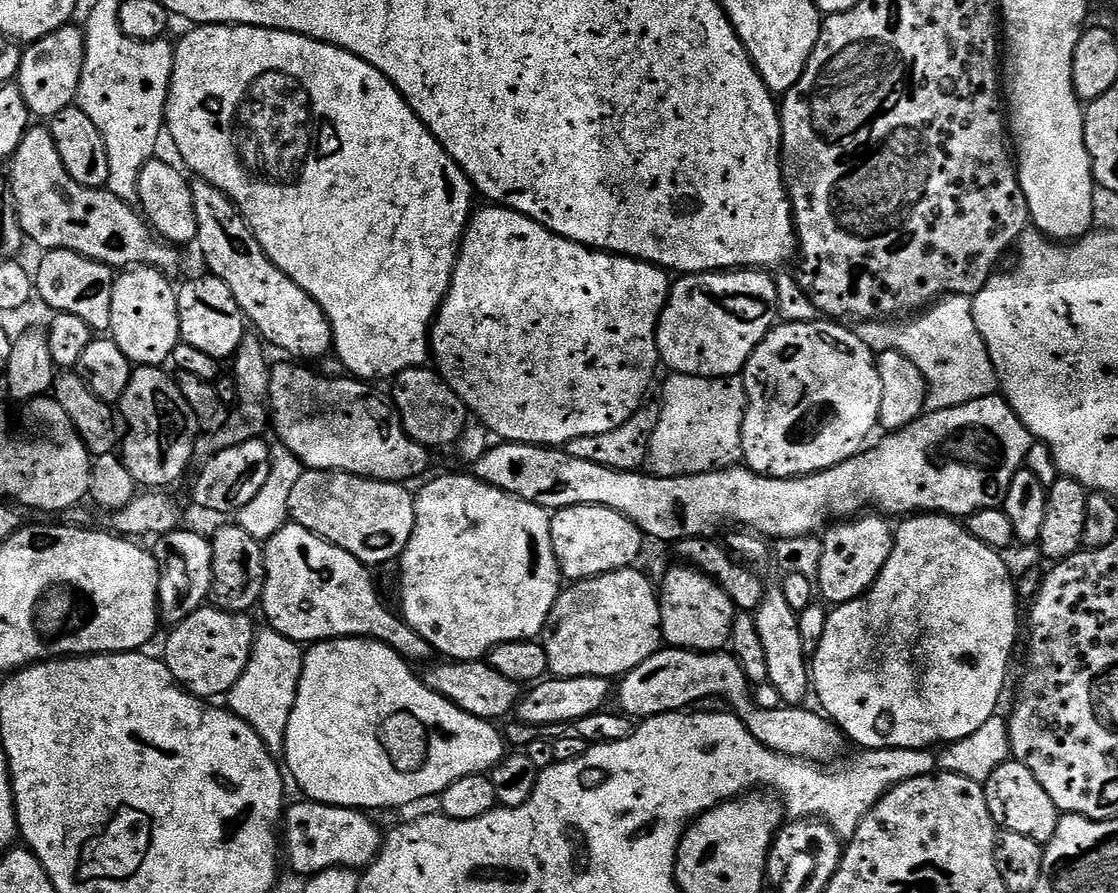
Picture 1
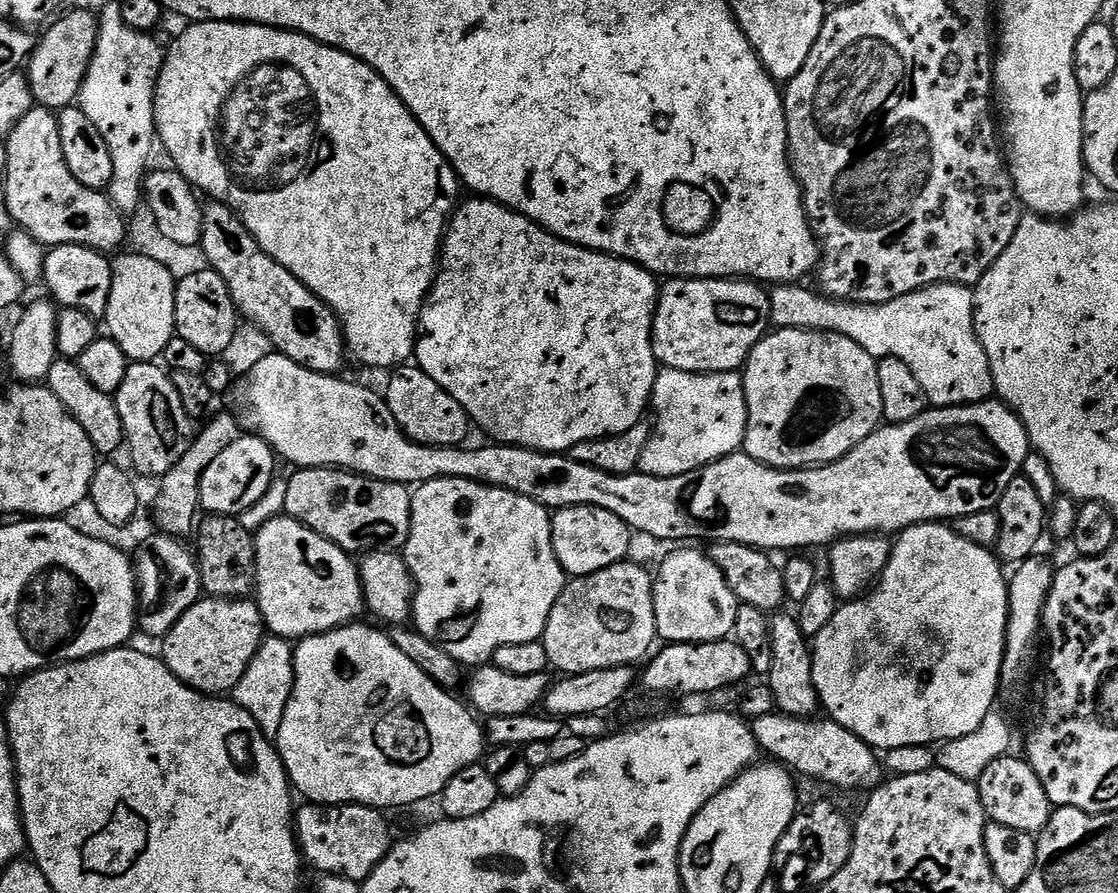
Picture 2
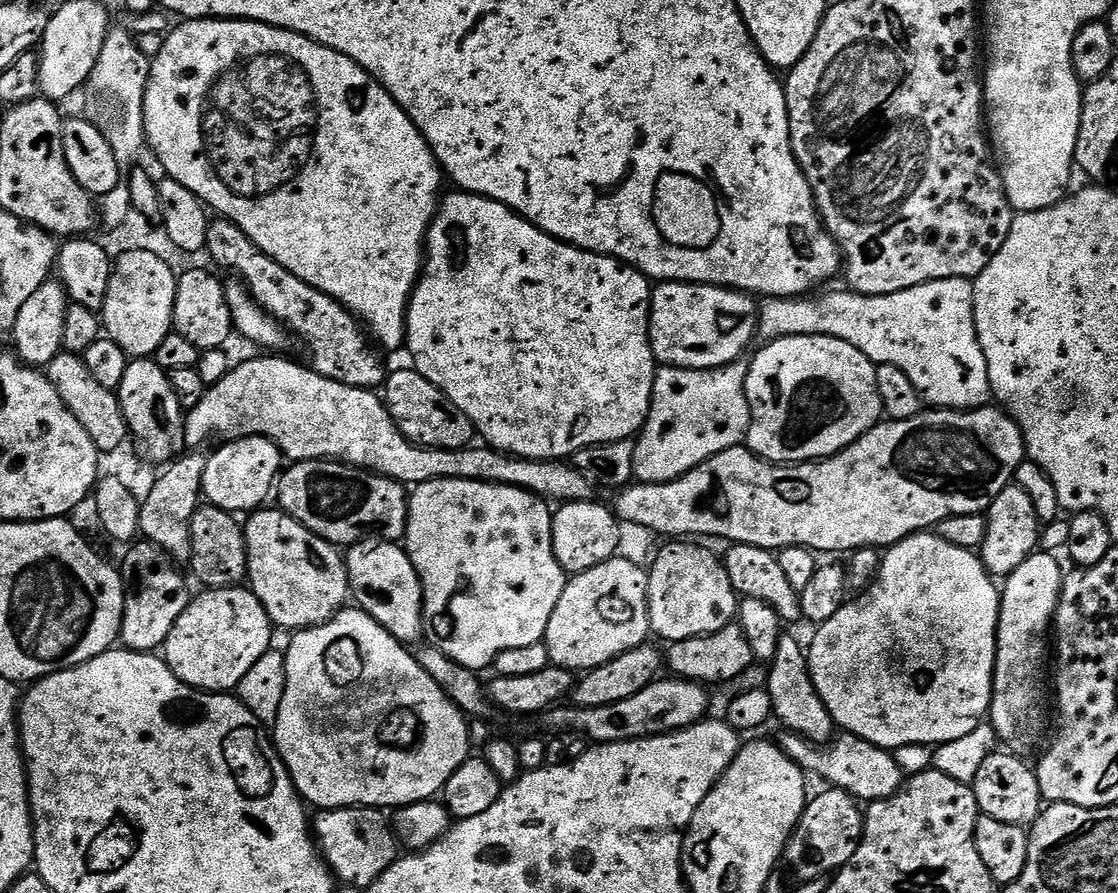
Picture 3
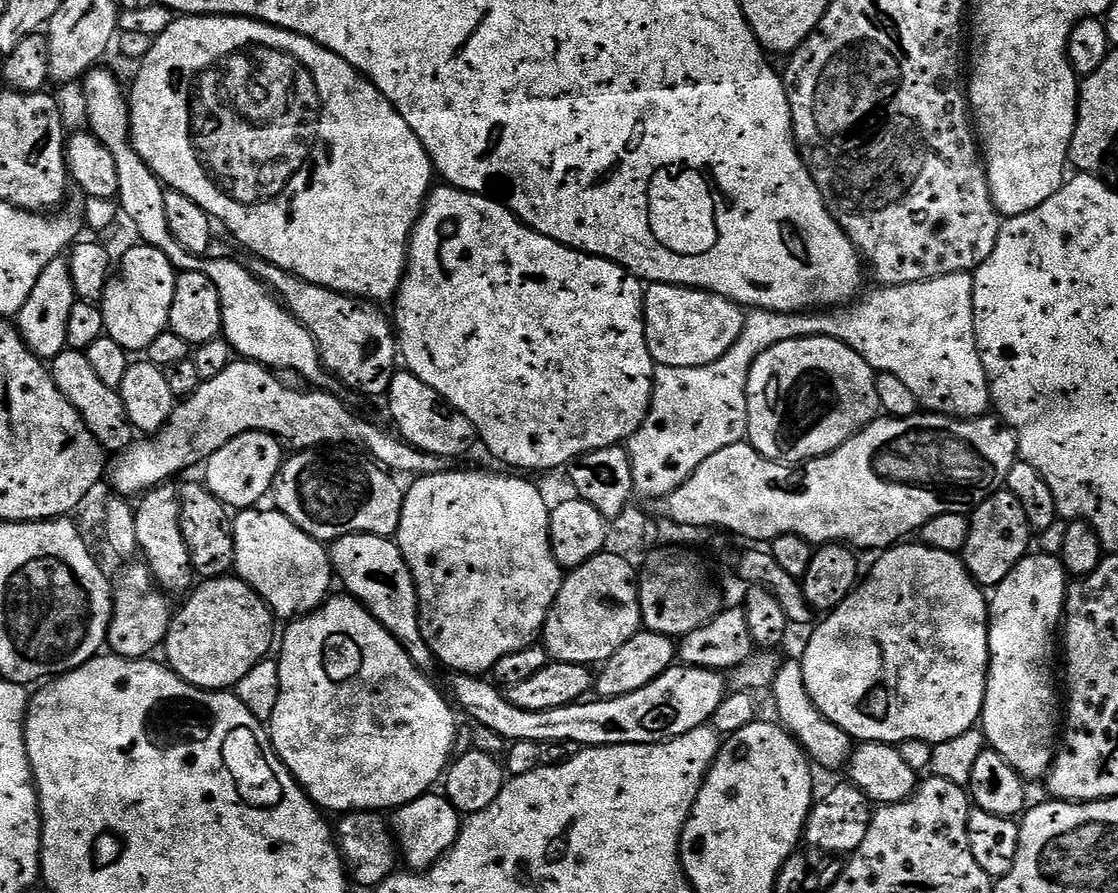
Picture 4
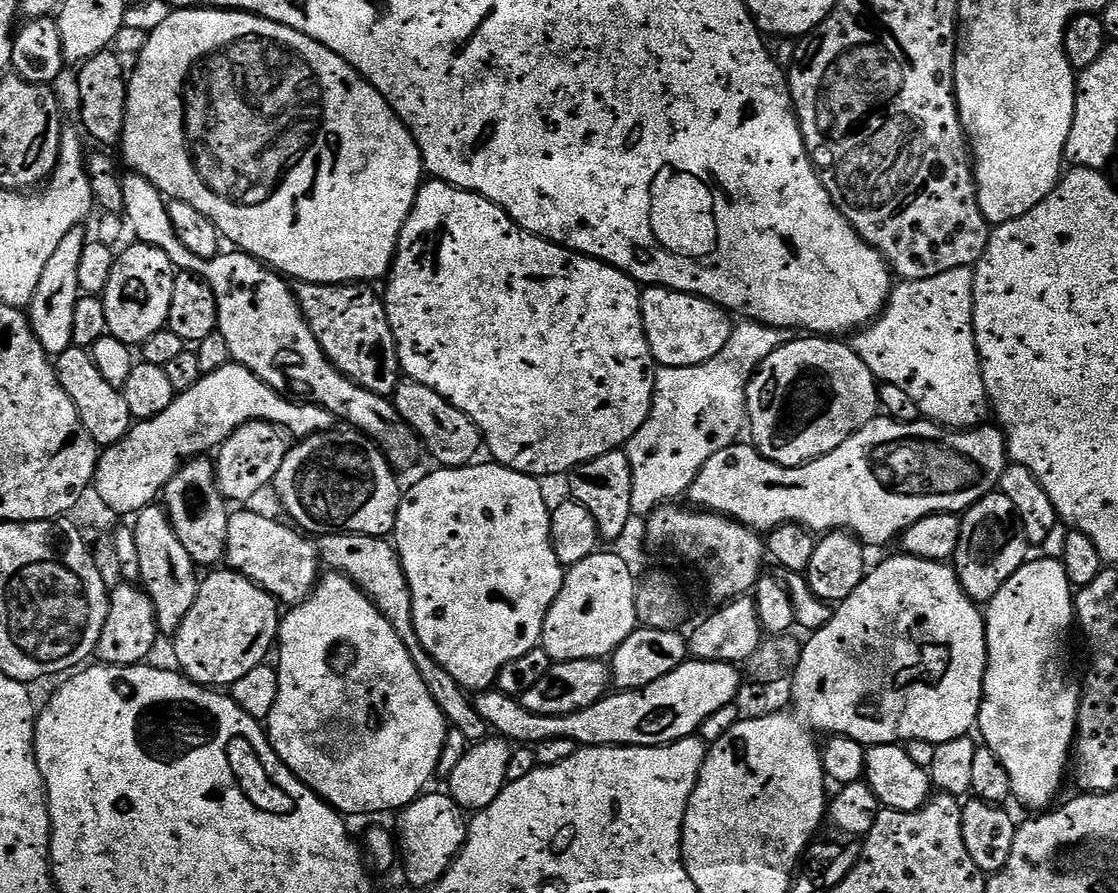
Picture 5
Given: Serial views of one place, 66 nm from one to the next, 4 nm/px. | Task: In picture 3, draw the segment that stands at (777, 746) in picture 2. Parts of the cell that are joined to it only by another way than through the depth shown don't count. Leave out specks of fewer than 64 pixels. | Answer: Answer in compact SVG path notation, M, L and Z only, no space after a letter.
M785 731L783 735L778 740L780 748L805 773L812 775L813 772L814 775L821 776L825 785L846 790L855 800L871 802L890 798L906 779L906 774L889 749L866 742L861 736L840 734L827 744L811 744L796 732Z

